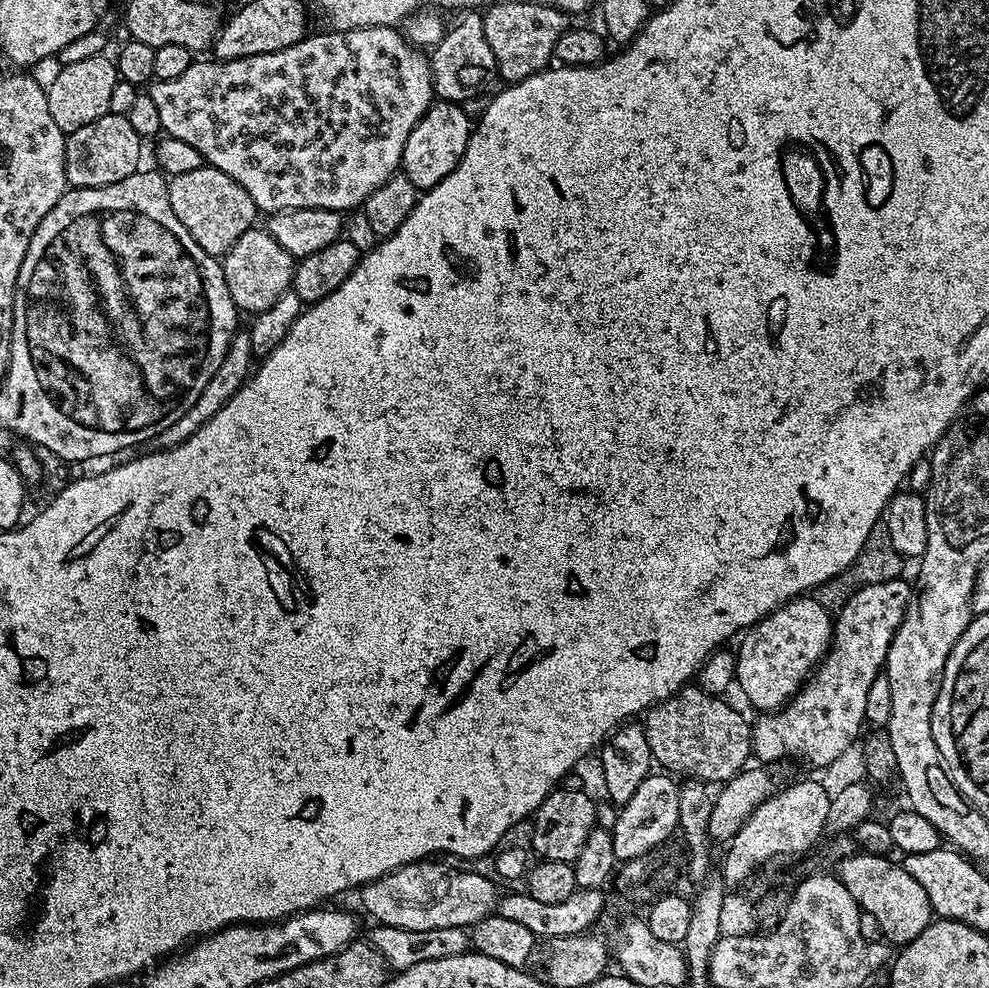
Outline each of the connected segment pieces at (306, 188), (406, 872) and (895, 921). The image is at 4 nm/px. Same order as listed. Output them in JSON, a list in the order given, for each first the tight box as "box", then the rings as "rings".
[{"box":[150,28,434,214],"rings":[[[355,28],[338,32],[323,30],[315,36],[309,34],[299,40],[294,46],[274,50],[270,54],[254,54],[250,58],[234,58],[233,60],[197,59],[179,78],[156,80],[151,85],[150,94],[154,98],[158,114],[162,118],[162,129],[167,135],[187,142],[202,154],[205,165],[222,170],[256,204],[261,213],[285,212],[299,208],[321,208],[334,210],[341,214],[348,214],[359,209],[382,182],[397,175],[401,167],[400,159],[406,146],[406,138],[410,138],[410,130],[414,130],[416,123],[423,118],[426,110],[434,102],[434,85],[432,82],[432,66],[427,55],[423,56],[417,45],[409,42],[403,31],[391,28]]]},{"box":[358,858,500,930],"rings":[[[429,858],[410,863],[364,885],[358,896],[365,910],[379,925],[406,930],[434,930],[447,926],[468,928],[495,911],[500,894],[491,877],[456,868],[444,860],[438,861]]]},{"box":[838,852,934,946],"rings":[[[857,852],[839,863],[838,875],[861,909],[877,919],[881,937],[891,945],[903,946],[931,923],[934,913],[922,886],[906,873],[903,865],[890,860],[892,859],[883,856]]]}]

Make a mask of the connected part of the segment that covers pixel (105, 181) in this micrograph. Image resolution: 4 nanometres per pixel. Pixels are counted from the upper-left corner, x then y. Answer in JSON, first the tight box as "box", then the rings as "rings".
{"box":[64,112,142,188],"rings":[[[107,112],[87,126],[67,133],[64,142],[64,173],[72,188],[101,188],[130,178],[140,167],[142,138],[127,116]]]}

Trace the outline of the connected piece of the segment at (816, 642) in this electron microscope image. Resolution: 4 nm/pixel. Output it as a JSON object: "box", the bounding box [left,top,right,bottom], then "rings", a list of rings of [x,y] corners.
{"box":[736,595,834,713],"rings":[[[811,595],[788,600],[770,615],[762,617],[739,637],[736,653],[736,679],[740,692],[761,713],[784,707],[804,686],[832,642],[834,616]]]}

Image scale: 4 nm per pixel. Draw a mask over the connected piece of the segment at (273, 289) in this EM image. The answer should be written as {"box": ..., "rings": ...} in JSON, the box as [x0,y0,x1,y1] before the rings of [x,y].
{"box":[222,226,296,314],"rings":[[[253,226],[246,230],[246,234],[242,234],[242,238],[238,238],[238,242],[234,242],[234,246],[230,246],[228,252],[224,253],[222,267],[226,278],[226,286],[230,290],[230,298],[236,303],[237,309],[241,313],[255,314],[274,306],[274,302],[278,302],[282,293],[291,289],[296,260],[289,252],[282,250],[279,242],[263,227]]]}

